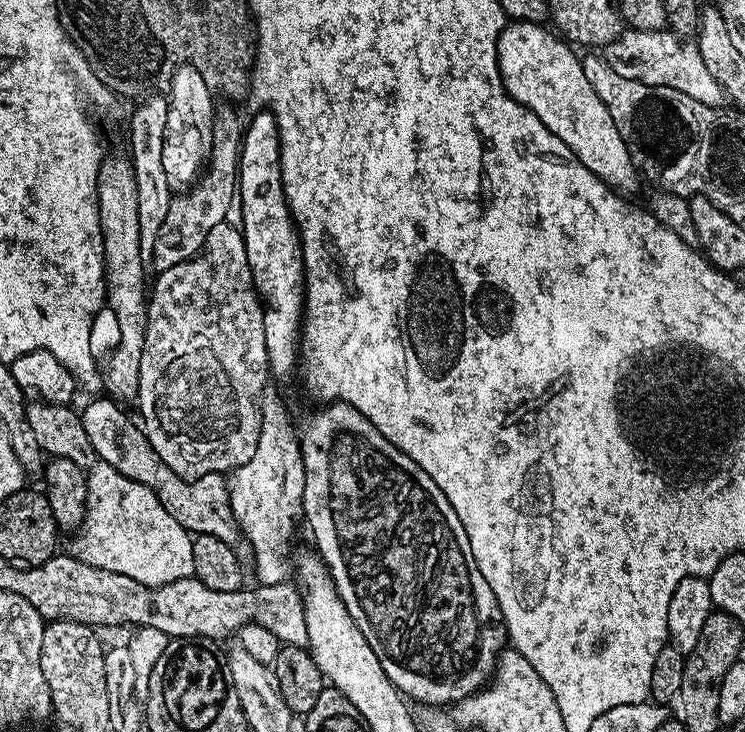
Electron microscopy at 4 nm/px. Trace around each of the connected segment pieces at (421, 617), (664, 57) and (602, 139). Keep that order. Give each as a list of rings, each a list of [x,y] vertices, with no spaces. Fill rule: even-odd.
[[[324,406],[320,413],[316,412],[308,420],[308,425],[304,428],[304,436],[302,432],[302,451],[304,453],[304,515],[303,519],[308,520],[308,528],[312,531],[312,536],[316,539],[315,551],[318,553],[324,565],[328,567],[328,573],[332,575],[334,586],[338,590],[338,594],[342,598],[342,602],[346,606],[348,613],[354,618],[354,622],[358,626],[358,630],[362,630],[362,634],[366,638],[370,650],[374,650],[374,654],[378,654],[378,662],[382,662],[382,670],[386,670],[386,678],[390,678],[390,682],[398,689],[409,701],[421,700],[424,704],[446,704],[446,706],[453,706],[459,703],[460,700],[471,695],[473,692],[478,692],[486,684],[488,684],[490,677],[493,675],[494,661],[497,655],[503,651],[506,646],[506,636],[503,631],[498,630],[498,624],[503,623],[504,615],[502,610],[497,608],[494,594],[488,591],[488,583],[486,578],[480,576],[480,571],[472,563],[472,551],[470,546],[464,539],[464,531],[462,530],[462,522],[456,518],[456,511],[454,506],[450,506],[446,502],[446,498],[440,494],[440,491],[435,488],[430,478],[430,474],[426,474],[416,464],[409,461],[408,457],[400,455],[400,451],[394,448],[390,441],[385,440],[381,432],[375,430],[367,430],[368,432],[352,432],[352,419],[354,413],[351,408],[347,406]]]
[[[628,28],[603,47],[602,57],[613,71],[628,80],[654,87],[674,88],[702,104],[717,108],[724,102],[722,88],[704,65],[695,39],[681,39],[674,32],[664,28],[658,31]]]
[[[525,20],[505,23],[496,43],[500,80],[505,90],[532,111],[550,134],[562,138],[578,162],[608,188],[621,194],[638,191],[642,180],[632,164],[630,150],[611,122],[606,105],[590,86],[581,57],[572,53],[571,43],[546,29],[544,24],[531,24]]]

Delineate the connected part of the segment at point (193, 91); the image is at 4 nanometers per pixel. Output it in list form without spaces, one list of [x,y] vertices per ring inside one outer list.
[[[191,64],[179,65],[171,73],[167,88],[168,109],[166,110],[166,134],[162,142],[162,166],[166,170],[169,188],[184,190],[199,181],[205,171],[208,155],[212,153],[214,93],[206,86],[202,74],[198,74],[198,70]]]

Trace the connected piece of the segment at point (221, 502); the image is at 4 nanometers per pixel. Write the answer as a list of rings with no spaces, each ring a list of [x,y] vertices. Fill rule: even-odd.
[[[111,398],[92,400],[80,412],[82,428],[86,430],[86,438],[90,438],[90,446],[96,451],[97,457],[106,461],[118,474],[138,482],[150,489],[162,502],[166,514],[178,522],[178,526],[188,529],[196,536],[213,536],[236,546],[241,543],[242,533],[236,525],[234,510],[230,506],[228,480],[221,473],[202,474],[196,480],[184,480],[150,446],[143,427],[135,419],[131,420],[123,412],[121,405]]]

